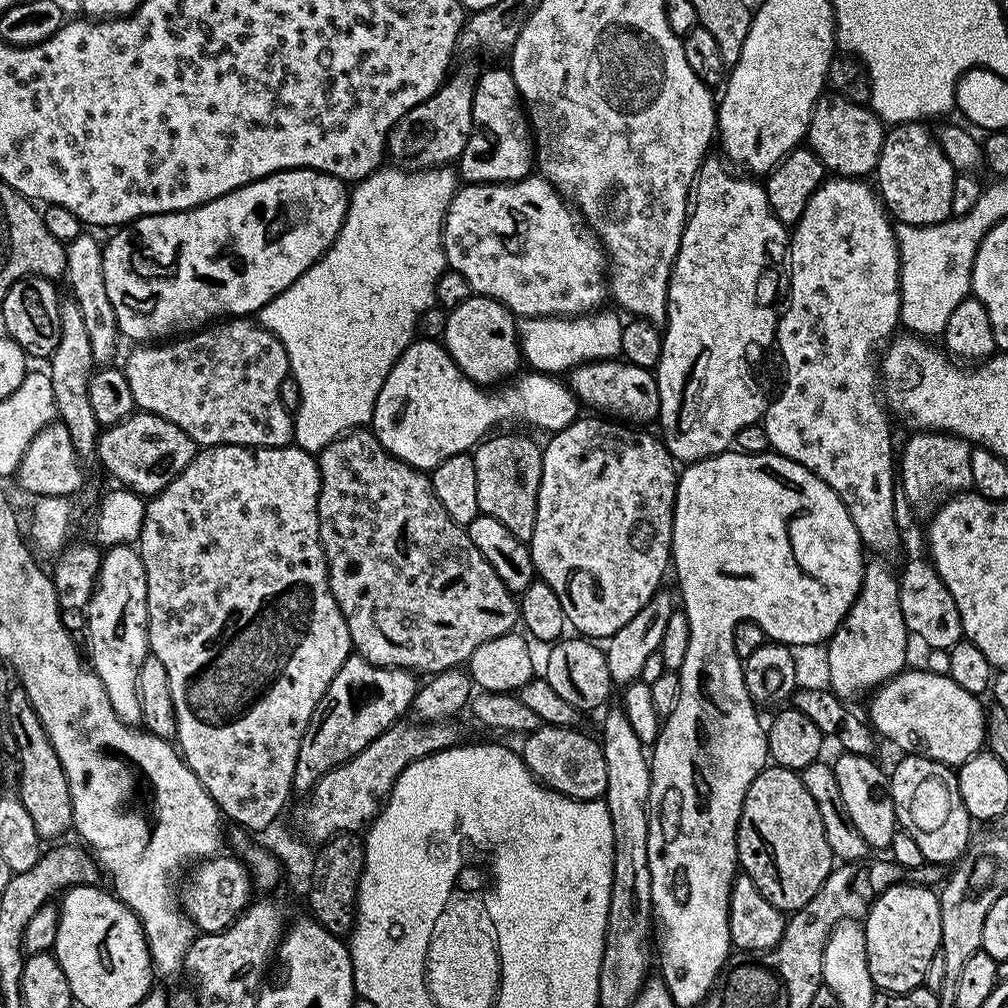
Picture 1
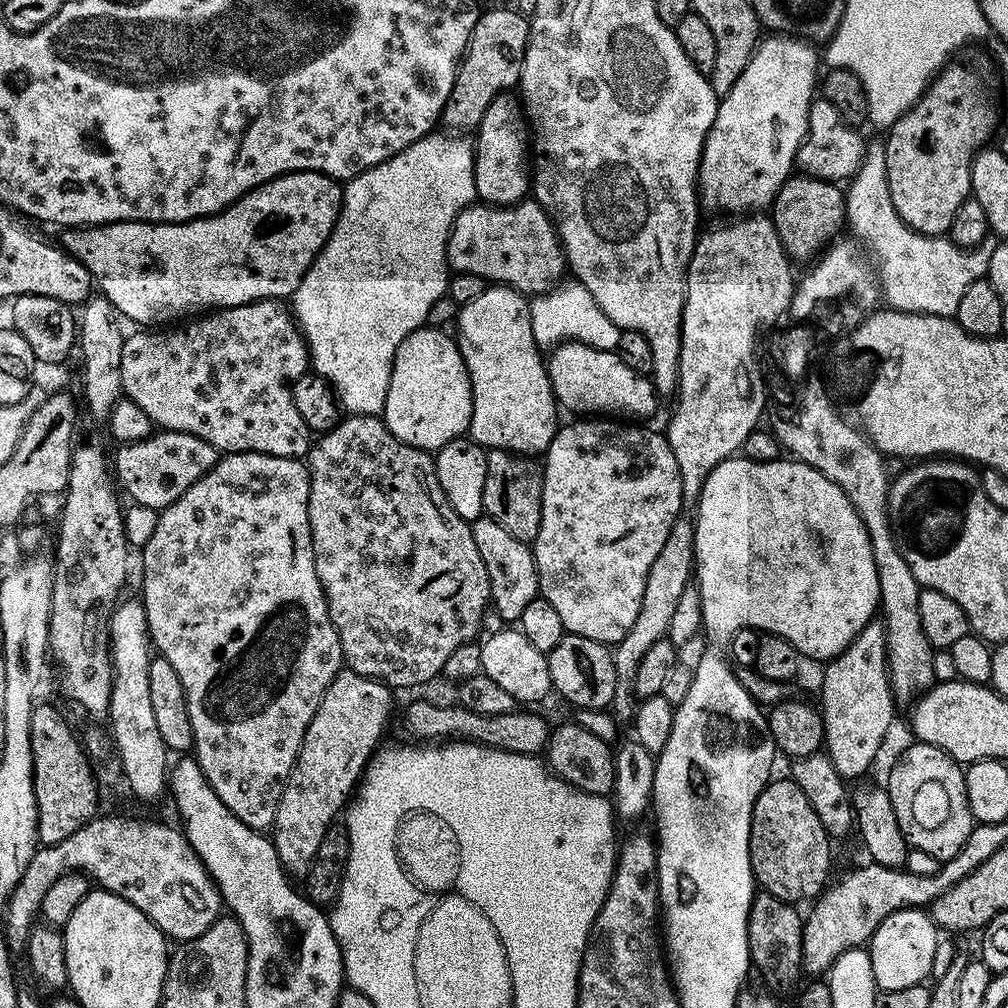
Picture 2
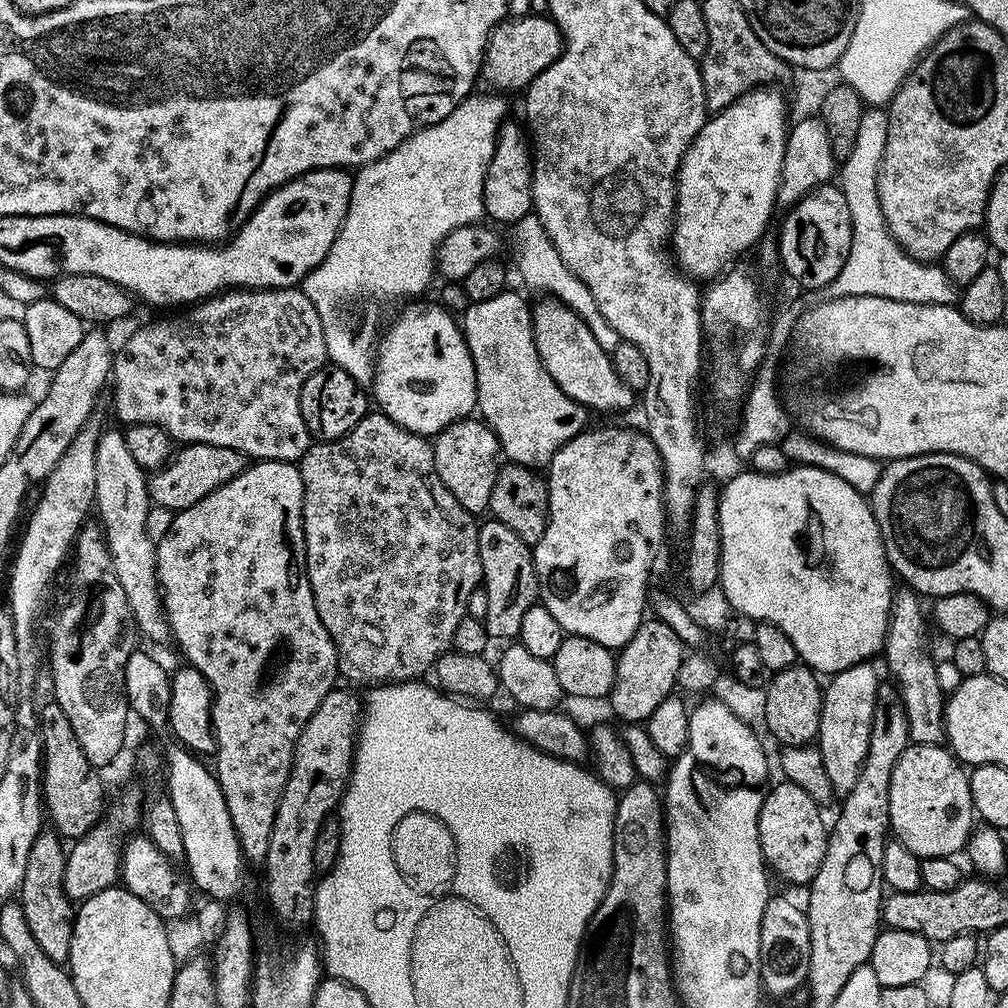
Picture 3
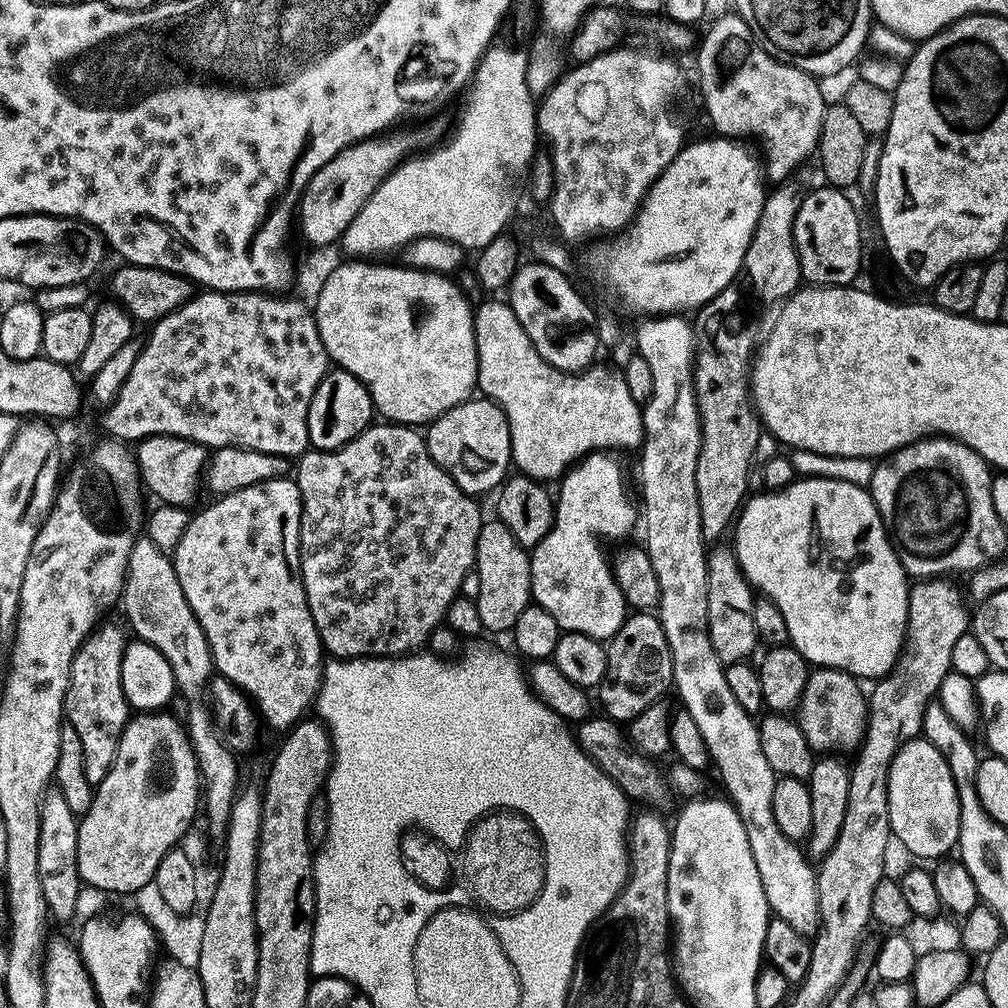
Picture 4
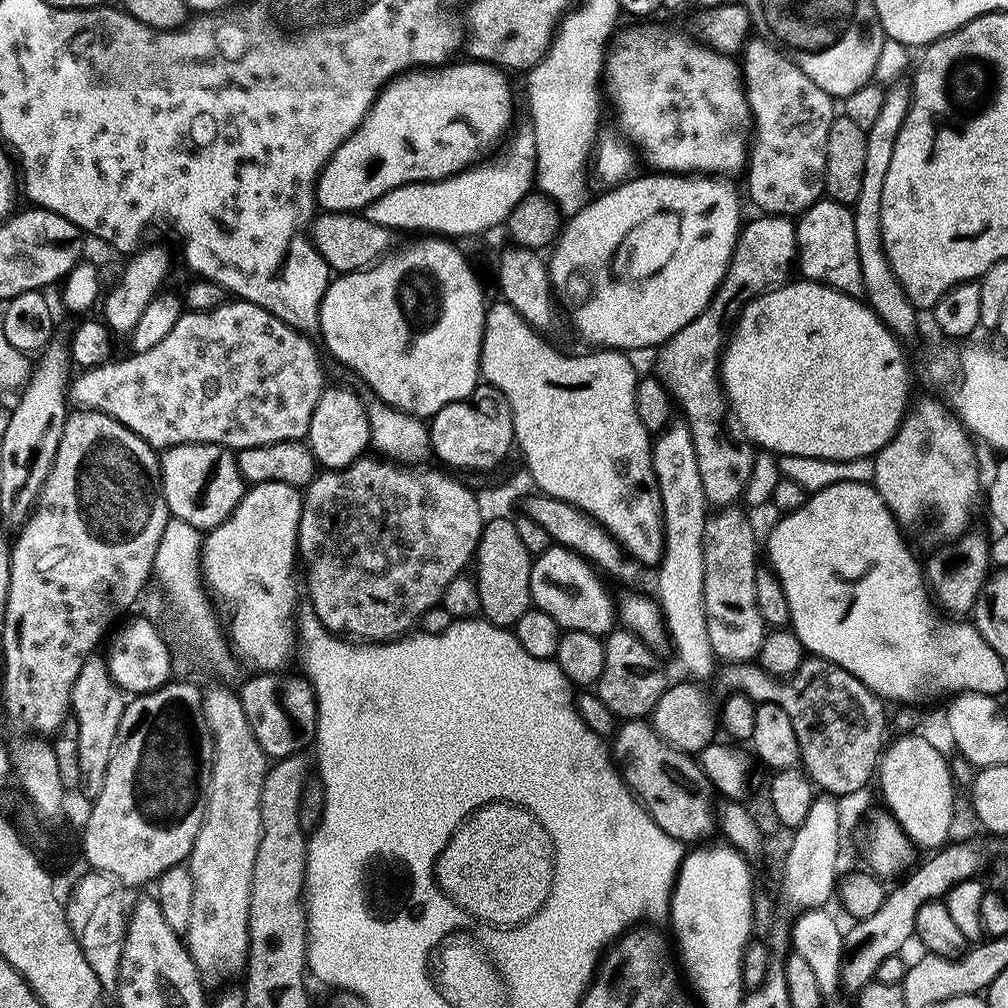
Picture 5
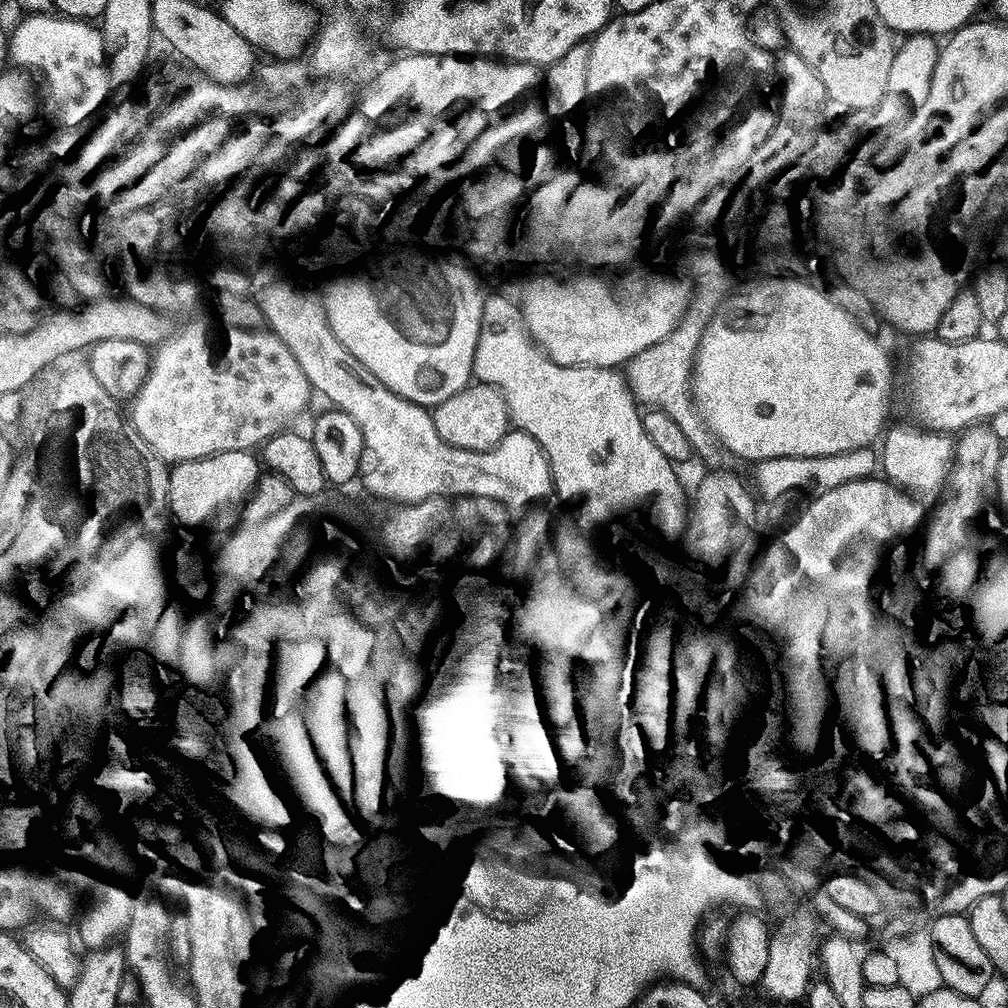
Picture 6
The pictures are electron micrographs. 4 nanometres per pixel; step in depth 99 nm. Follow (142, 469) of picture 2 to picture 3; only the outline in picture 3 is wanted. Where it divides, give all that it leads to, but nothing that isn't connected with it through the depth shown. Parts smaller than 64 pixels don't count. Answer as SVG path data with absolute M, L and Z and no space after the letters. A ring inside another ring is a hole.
M184 444L175 449L174 455L163 468L147 477L148 497L157 508L168 508L174 514L194 506L206 494L214 494L226 482L244 472L248 458L232 447L210 446L209 444Z

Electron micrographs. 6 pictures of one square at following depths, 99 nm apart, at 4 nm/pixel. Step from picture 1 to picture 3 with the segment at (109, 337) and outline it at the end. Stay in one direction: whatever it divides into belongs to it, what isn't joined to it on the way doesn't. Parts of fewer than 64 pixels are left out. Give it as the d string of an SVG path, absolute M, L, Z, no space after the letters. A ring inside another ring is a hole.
M103 429L95 450L94 506L112 554L112 572L125 591L133 625L152 640L168 640L170 633L164 617L163 595L156 576L156 542L146 530L146 514L151 505L147 475L131 457L121 429Z

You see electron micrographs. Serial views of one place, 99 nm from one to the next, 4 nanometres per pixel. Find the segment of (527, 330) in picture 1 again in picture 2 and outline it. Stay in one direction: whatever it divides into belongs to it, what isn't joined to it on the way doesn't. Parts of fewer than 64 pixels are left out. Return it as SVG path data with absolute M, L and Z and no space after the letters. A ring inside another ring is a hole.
M561 282L555 288L548 289L531 297L527 305L530 310L530 330L537 348L551 350L564 341L586 343L598 351L613 351L618 346L621 328L606 314L602 314L602 306L594 302L594 294L586 290L579 282Z

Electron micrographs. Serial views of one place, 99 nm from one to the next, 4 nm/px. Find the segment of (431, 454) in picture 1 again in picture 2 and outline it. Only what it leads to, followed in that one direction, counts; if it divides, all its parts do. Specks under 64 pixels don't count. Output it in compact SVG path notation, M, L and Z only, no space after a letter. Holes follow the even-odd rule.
M425 326L412 332L398 346L392 363L390 386L386 390L386 402L382 419L394 438L423 452L435 453L452 440L459 440L469 431L472 423L472 387L464 359L453 337L439 327Z

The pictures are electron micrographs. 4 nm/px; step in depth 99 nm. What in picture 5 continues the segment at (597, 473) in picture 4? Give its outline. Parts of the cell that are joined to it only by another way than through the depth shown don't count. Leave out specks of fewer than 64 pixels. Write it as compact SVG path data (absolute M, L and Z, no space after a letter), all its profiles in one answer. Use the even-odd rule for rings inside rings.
M549 546L545 552L539 553L532 562L532 569L530 570L532 603L546 614L550 614L550 618L554 618L554 622L558 622L561 630L585 632L603 637L613 631L612 619L614 621L617 619L618 608L615 603L612 605L612 596L608 593L607 586L596 576L600 577L597 569L579 553L561 546Z

